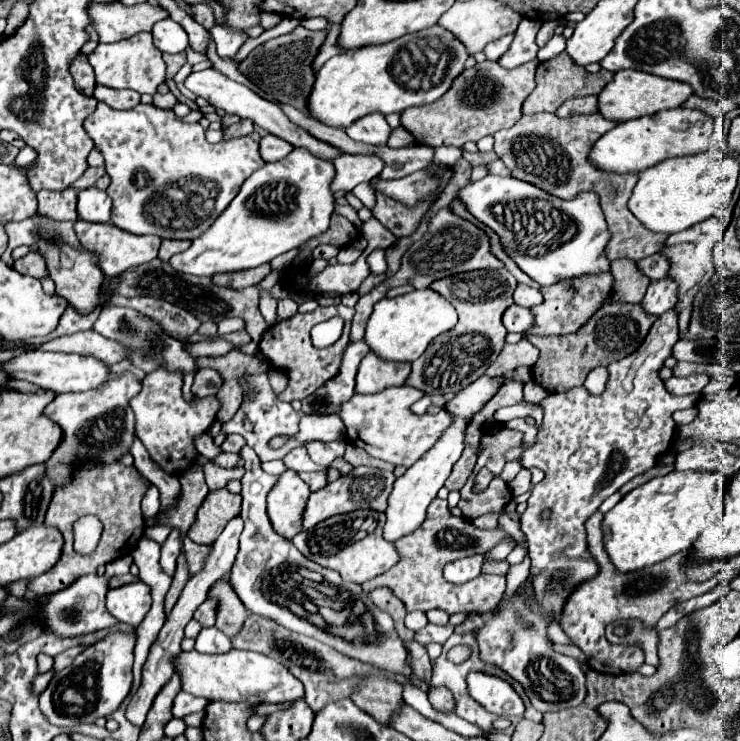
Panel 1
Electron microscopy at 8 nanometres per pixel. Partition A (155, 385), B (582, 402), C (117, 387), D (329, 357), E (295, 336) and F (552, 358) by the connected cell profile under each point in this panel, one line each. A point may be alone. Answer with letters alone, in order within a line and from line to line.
A
B
C
D E
F

